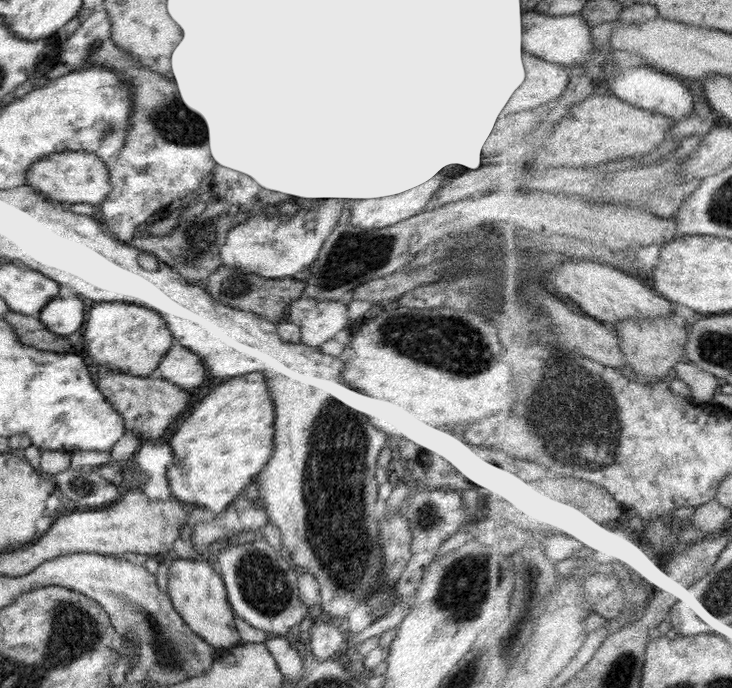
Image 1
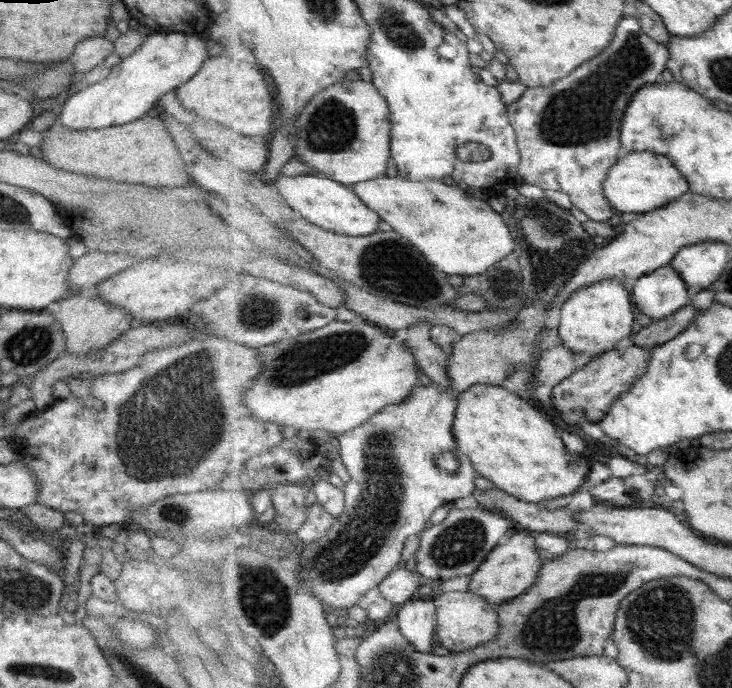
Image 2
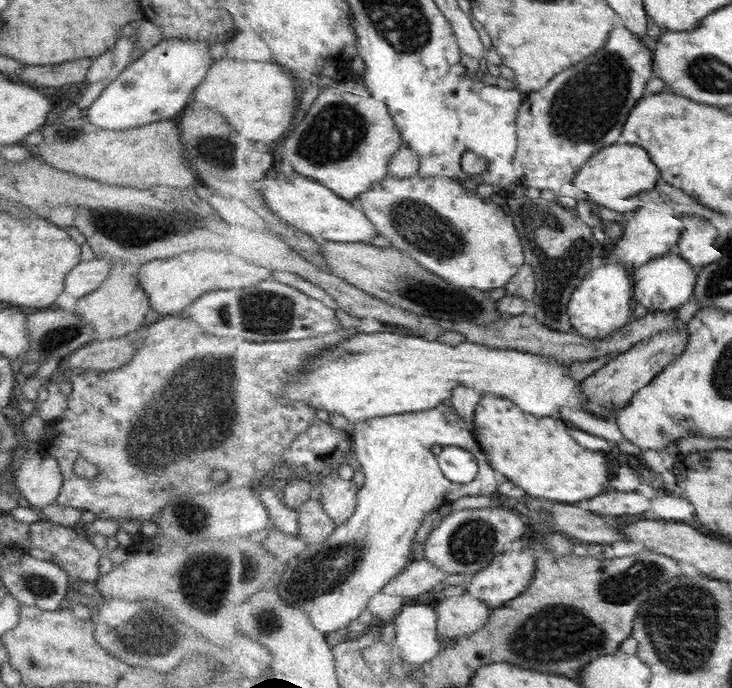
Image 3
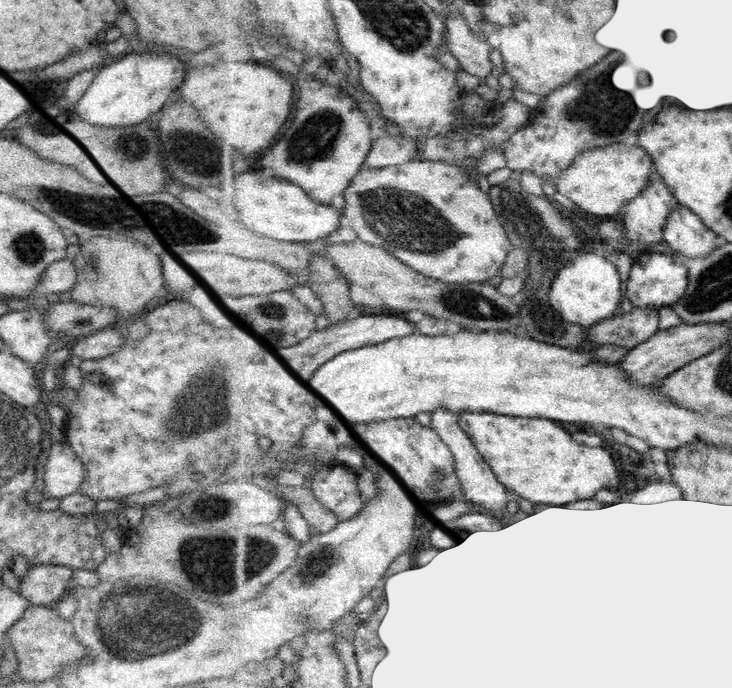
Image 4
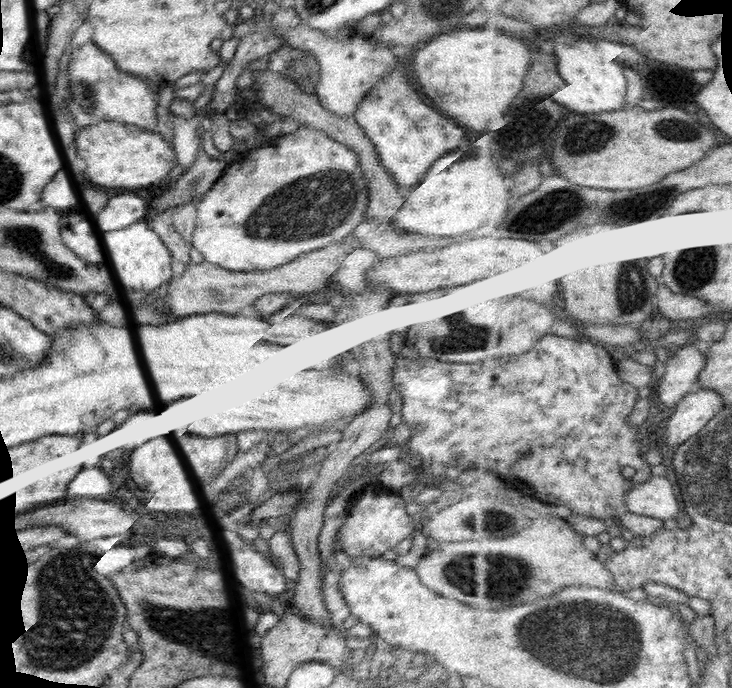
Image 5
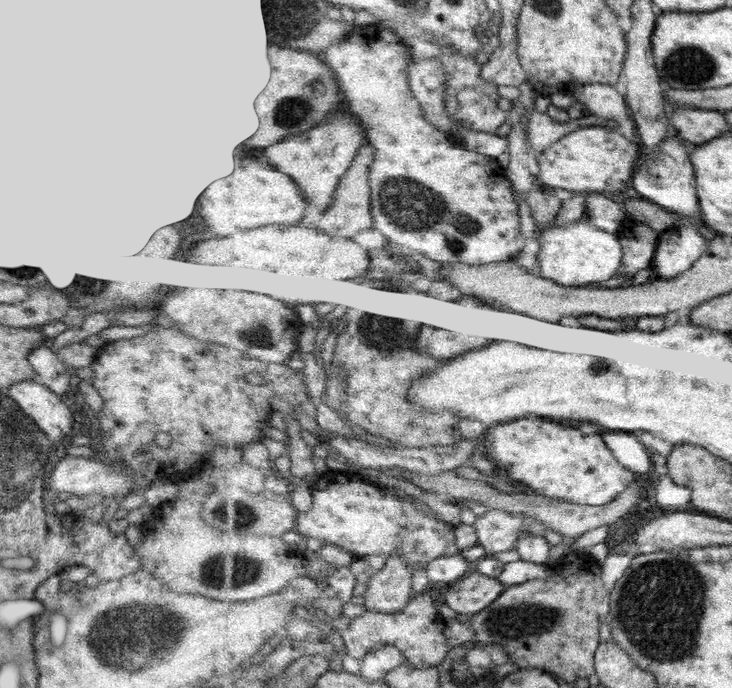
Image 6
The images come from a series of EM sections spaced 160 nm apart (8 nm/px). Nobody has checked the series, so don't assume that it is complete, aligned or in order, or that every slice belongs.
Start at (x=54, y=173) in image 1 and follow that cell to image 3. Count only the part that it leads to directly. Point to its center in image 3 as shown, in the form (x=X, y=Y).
(x=620, y=172)

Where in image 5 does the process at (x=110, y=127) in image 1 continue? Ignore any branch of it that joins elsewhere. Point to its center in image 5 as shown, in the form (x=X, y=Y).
(x=7, y=151)

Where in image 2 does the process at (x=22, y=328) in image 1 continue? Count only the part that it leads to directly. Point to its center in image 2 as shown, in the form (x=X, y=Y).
(x=657, y=333)

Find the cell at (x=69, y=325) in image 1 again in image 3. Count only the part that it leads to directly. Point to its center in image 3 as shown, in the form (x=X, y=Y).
(x=668, y=283)

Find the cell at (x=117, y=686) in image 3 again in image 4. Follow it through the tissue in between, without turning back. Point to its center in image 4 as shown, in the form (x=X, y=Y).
(x=43, y=644)

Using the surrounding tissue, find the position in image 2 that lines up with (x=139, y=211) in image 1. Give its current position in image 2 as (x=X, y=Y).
(x=597, y=215)

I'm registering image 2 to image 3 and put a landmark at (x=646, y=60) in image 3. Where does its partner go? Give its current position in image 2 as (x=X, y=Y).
(x=656, y=59)

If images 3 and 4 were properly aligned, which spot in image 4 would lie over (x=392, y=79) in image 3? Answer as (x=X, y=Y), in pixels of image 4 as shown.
(x=390, y=87)

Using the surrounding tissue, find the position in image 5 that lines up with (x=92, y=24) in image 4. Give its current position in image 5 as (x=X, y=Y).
(x=639, y=6)

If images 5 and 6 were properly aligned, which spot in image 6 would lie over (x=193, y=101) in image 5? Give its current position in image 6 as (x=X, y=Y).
(x=537, y=109)

